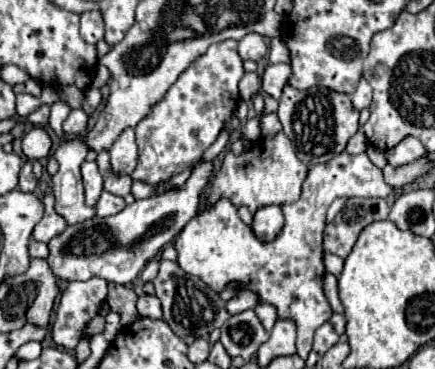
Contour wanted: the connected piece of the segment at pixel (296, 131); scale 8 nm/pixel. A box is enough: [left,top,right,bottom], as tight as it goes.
[278,85,358,165]

